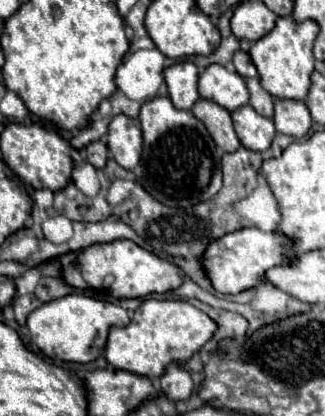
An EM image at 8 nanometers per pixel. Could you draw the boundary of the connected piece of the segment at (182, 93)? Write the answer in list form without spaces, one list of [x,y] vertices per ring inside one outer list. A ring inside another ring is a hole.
[[[191,61],[175,63],[165,69],[169,97],[175,107],[189,111],[193,107],[193,103],[199,99],[197,77],[199,77],[199,71],[197,71],[195,63],[191,63]]]

